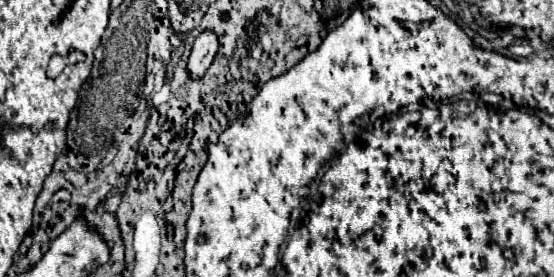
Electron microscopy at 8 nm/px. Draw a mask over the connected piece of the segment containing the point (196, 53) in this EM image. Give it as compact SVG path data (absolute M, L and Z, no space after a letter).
M202 32L194 46L192 46L192 52L186 60L186 68L188 68L188 74L192 80L198 80L206 74L206 70L210 68L214 56L218 52L218 38L214 32Z

